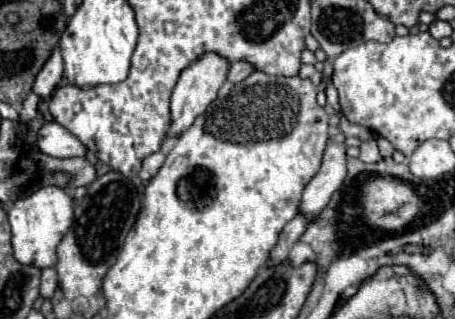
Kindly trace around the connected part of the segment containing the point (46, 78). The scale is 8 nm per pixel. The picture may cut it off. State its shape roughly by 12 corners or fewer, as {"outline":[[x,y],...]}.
{"outline":[[60,50],[50,54],[32,90],[48,98],[64,72]]}

